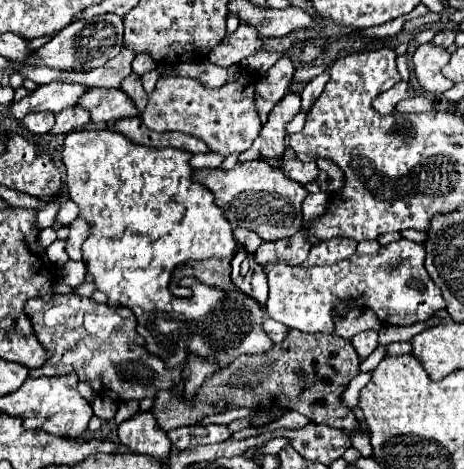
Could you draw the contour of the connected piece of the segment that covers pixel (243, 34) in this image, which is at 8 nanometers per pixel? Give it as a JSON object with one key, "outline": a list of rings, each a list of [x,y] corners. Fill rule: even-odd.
{"outline":[[[241,23],[239,29],[233,35],[227,35],[211,53],[209,61],[221,67],[231,67],[235,63],[241,63],[245,57],[261,51],[263,41],[255,27],[249,23]]]}

